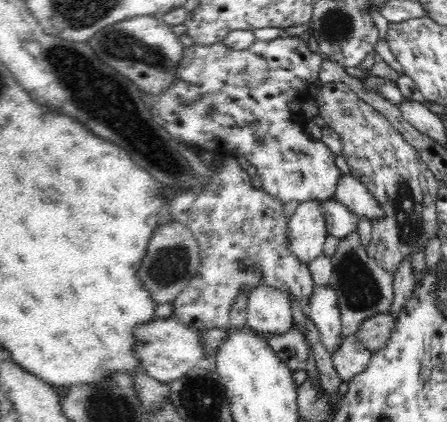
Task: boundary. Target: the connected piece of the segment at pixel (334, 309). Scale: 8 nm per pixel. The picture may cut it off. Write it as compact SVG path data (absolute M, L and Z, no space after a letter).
M330 284L313 286L313 294L307 306L309 308L308 317L317 325L321 333L321 341L331 354L343 340L336 291Z

